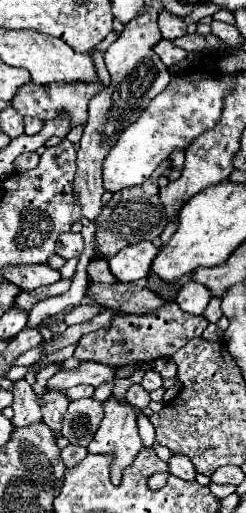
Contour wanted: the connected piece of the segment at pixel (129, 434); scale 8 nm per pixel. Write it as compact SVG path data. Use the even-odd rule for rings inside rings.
M110 396L108 400L104 400L104 418L94 440L88 444L88 452L114 454L110 480L118 486L122 480L122 470L132 464L140 448L142 440L138 436L134 408L128 402L120 402L114 396Z

